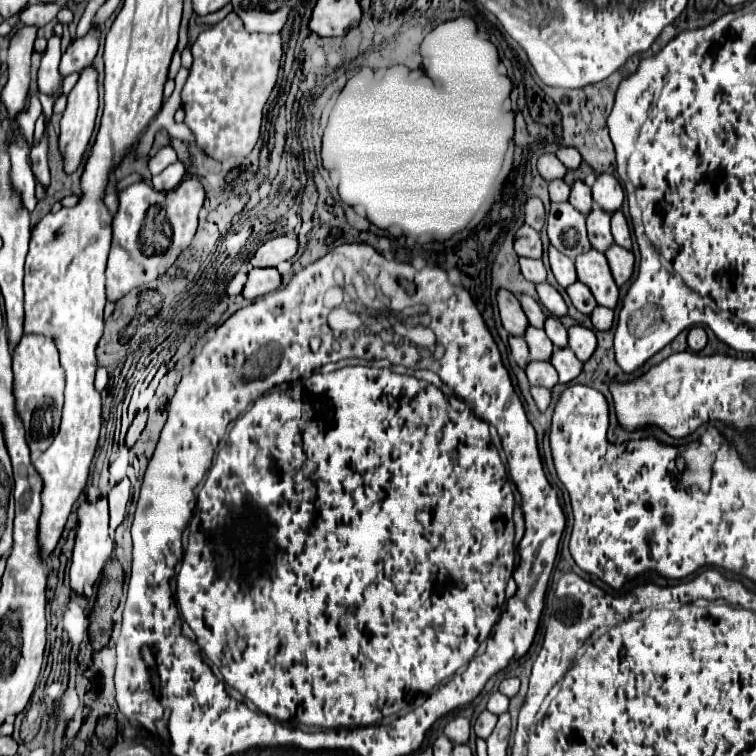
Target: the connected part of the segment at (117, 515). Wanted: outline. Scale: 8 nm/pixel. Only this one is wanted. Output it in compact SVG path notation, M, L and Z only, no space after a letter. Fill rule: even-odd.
M124 479L122 483L118 483L110 491L108 501L110 501L110 531L114 533L126 517L126 507L128 507L128 501L130 501L130 481Z

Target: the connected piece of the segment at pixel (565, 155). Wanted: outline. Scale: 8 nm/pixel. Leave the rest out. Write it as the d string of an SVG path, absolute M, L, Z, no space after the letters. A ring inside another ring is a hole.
M560 149L560 151L556 153L556 157L558 157L568 169L580 169L580 165L582 165L582 157L580 157L580 153L578 153L576 149Z

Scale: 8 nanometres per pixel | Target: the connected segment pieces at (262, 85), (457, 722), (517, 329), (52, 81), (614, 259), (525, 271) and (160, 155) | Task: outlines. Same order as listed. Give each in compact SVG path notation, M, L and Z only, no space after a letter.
M228 13L220 23L212 25L210 29L198 35L198 39L192 43L192 55L194 55L194 63L188 81L182 89L182 107L186 113L204 113L202 117L198 117L196 123L192 123L194 125L192 129L196 129L194 135L198 137L198 143L206 149L208 157L216 161L246 157L262 137L260 131L262 111L270 99L272 89L276 87L280 59L284 55L282 35L248 33L244 29L242 19L236 13Z
M456 717L444 727L444 733L454 745L468 743L468 739L470 739L470 721L466 717Z
M500 289L498 291L498 309L500 309L500 319L504 329L510 335L524 335L524 331L528 329L528 319L526 313L518 301L518 297L514 297L510 291Z
M53 35L49 40L46 48L46 53L42 57L40 69L38 69L38 91L44 95L58 95L60 87L62 87L62 73L58 69L60 65L61 52L61 38Z
M610 247L610 251L606 253L606 259L610 263L614 281L618 287L622 287L634 273L634 255L630 251L624 251L622 247Z
M520 259L520 269L522 269L522 275L526 281L538 285L538 283L544 283L546 281L546 267L540 259Z
M158 149L158 153L154 157L148 159L148 169L152 175L158 175L166 165L176 163L176 151L170 149Z

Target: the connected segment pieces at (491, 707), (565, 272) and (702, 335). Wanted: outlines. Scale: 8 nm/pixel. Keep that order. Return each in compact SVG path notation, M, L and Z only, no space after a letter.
M496 691L496 693L492 693L492 697L488 701L488 711L494 715L502 715L508 711L508 703L510 703L510 699L506 695L502 695L500 691Z
M550 247L548 257L550 257L550 269L552 269L552 273L554 273L560 287L566 289L566 287L570 287L572 283L578 281L572 259L568 259L566 255L560 255L560 251L556 251L554 247Z
M692 327L688 333L688 347L692 351L702 351L706 345L706 331L702 327Z

